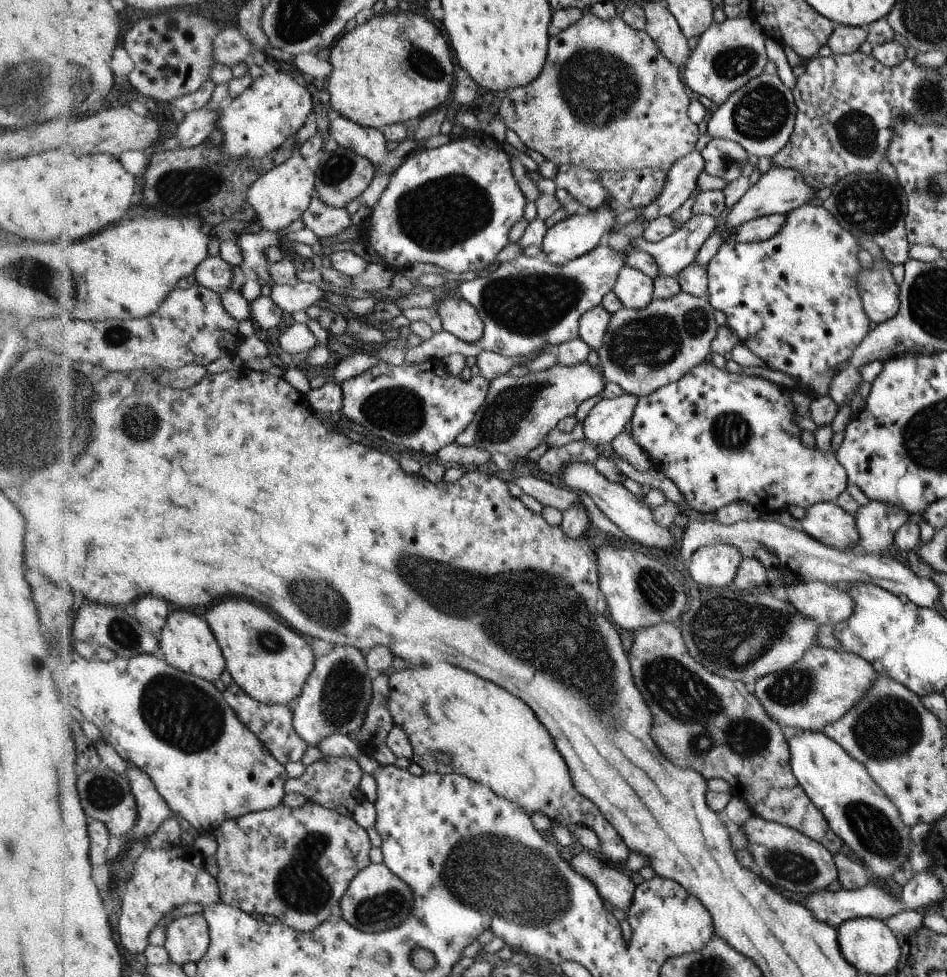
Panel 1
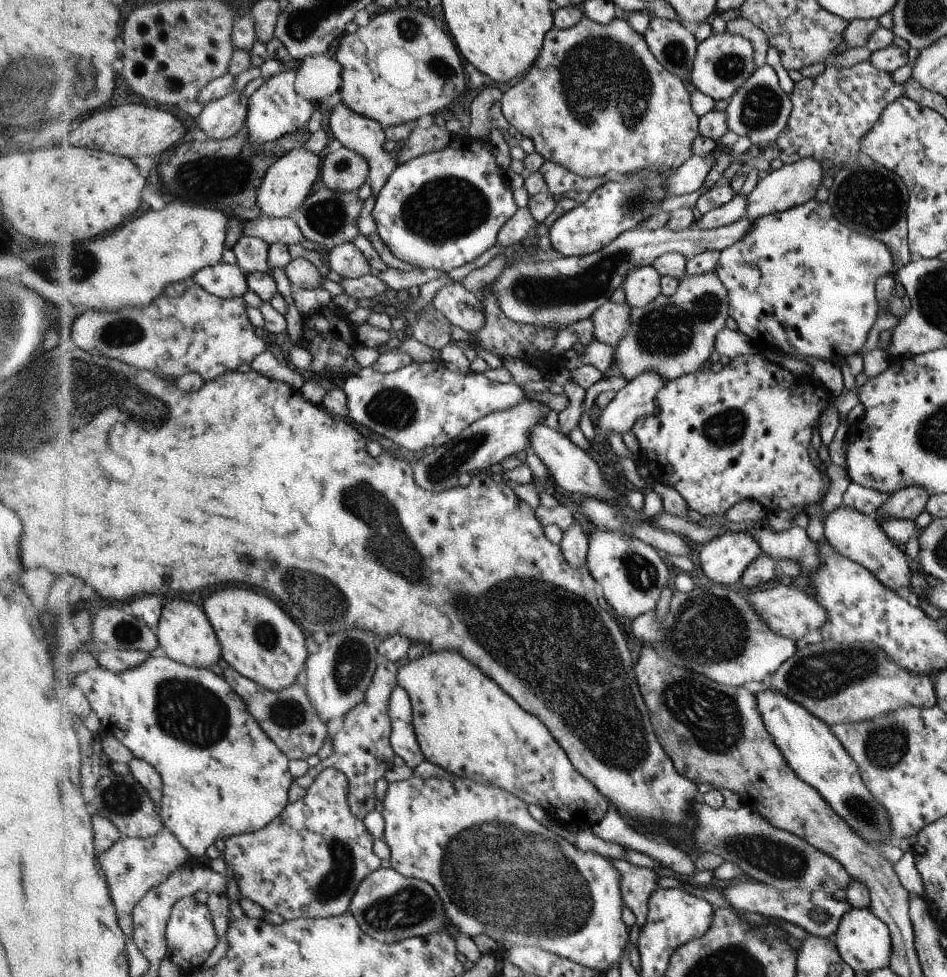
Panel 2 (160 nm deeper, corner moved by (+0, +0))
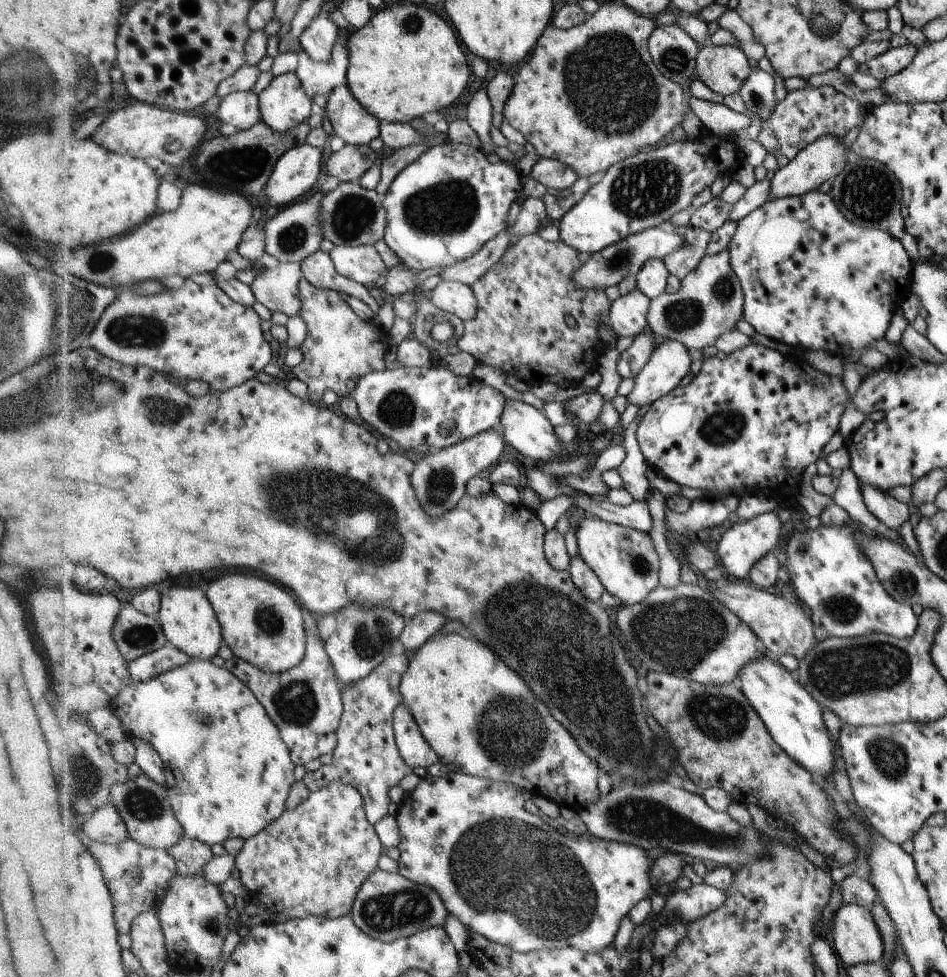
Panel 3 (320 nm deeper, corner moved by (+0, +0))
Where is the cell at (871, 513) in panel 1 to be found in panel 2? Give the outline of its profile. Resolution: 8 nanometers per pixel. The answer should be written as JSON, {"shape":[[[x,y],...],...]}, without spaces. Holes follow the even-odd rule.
{"shape":[[[909,486],[892,494],[877,510],[875,518],[878,522],[886,517],[915,521],[925,511],[929,498],[929,492],[923,486]]]}

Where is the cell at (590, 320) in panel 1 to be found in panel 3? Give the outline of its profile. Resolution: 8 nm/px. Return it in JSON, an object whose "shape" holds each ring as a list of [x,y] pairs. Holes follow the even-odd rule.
{"shape":[[[634,289],[617,298],[612,304],[609,315],[610,328],[618,336],[618,340],[624,337],[637,337],[648,329],[648,314],[652,298],[641,290]]]}

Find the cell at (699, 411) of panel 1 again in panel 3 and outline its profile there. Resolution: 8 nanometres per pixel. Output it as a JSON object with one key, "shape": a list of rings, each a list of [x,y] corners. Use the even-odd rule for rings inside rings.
{"shape":[[[753,342],[744,346],[743,349],[727,354],[723,360],[716,356],[701,360],[697,362],[696,375],[687,386],[684,386],[684,388],[676,387],[667,395],[660,397],[658,401],[652,403],[649,412],[642,418],[638,428],[636,428],[640,450],[646,457],[648,466],[664,474],[670,480],[677,482],[680,486],[719,491],[719,493],[709,496],[710,498],[723,497],[728,494],[736,494],[736,496],[740,497],[754,493],[765,493],[768,495],[767,492],[770,488],[792,486],[794,482],[800,482],[800,476],[802,476],[804,468],[820,458],[824,444],[828,444],[828,440],[836,434],[841,416],[845,408],[851,403],[851,398],[844,387],[841,376],[826,376],[826,374],[818,374],[818,376],[820,378],[808,376],[802,370],[800,364],[796,364],[792,360],[786,360],[778,350]]]}

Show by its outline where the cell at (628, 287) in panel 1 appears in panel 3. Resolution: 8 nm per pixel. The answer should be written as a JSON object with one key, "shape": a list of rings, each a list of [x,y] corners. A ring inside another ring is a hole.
{"shape":[[[651,258],[637,272],[636,289],[641,290],[654,300],[666,292],[668,278],[670,278],[670,274],[663,259]]]}

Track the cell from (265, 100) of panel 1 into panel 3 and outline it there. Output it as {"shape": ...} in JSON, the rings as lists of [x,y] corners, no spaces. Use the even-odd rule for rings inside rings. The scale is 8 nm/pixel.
{"shape":[[[298,73],[277,76],[260,96],[263,120],[274,130],[286,132],[310,118],[308,91]]]}

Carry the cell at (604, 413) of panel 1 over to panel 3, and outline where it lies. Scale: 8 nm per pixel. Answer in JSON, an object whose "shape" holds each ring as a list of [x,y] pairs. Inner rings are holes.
{"shape":[[[678,339],[660,340],[644,368],[635,376],[635,386],[626,398],[629,403],[641,407],[658,401],[675,389],[696,366],[694,354],[683,342]]]}

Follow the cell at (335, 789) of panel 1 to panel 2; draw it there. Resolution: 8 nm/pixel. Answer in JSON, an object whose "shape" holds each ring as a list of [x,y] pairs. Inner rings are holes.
{"shape":[[[379,656],[374,680],[371,681],[364,700],[339,721],[336,732],[333,733],[331,755],[320,760],[317,766],[310,767],[303,777],[296,780],[304,788],[310,789],[315,778],[323,770],[339,770],[349,780],[349,806],[351,806],[352,812],[361,819],[365,819],[366,815],[374,810],[374,804],[376,804],[374,784],[376,784],[376,780],[384,778],[384,774],[390,768],[392,758],[394,758],[388,736],[390,736],[391,694],[398,684],[398,670],[399,664]]]}

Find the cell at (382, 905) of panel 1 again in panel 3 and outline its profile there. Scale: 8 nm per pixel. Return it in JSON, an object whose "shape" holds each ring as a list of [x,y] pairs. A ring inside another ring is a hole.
{"shape":[[[376,870],[359,891],[350,914],[356,927],[364,934],[388,943],[412,937],[425,929],[443,926],[449,913],[443,900],[431,887],[414,884],[399,873]]]}

